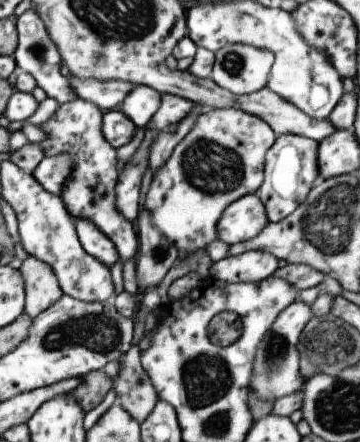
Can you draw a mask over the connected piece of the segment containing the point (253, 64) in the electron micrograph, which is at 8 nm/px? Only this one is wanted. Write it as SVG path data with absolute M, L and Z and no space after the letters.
M234 43L214 51L213 57L208 78L236 96L256 92L268 82L273 63L270 50Z

